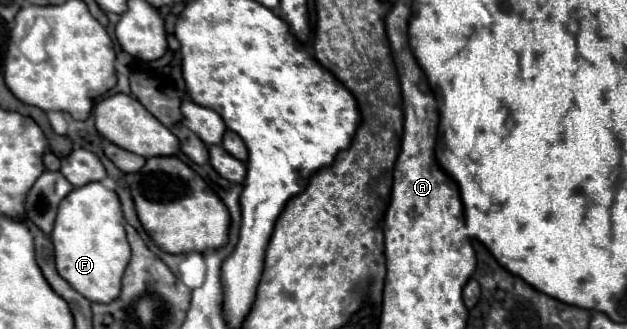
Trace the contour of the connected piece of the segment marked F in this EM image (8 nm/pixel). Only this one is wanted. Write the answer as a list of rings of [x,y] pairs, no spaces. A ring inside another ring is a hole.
[[[87,183],[73,189],[63,203],[51,233],[55,265],[59,275],[91,303],[111,303],[121,293],[121,277],[129,263],[131,249],[125,237],[121,203],[115,191],[101,183]]]

